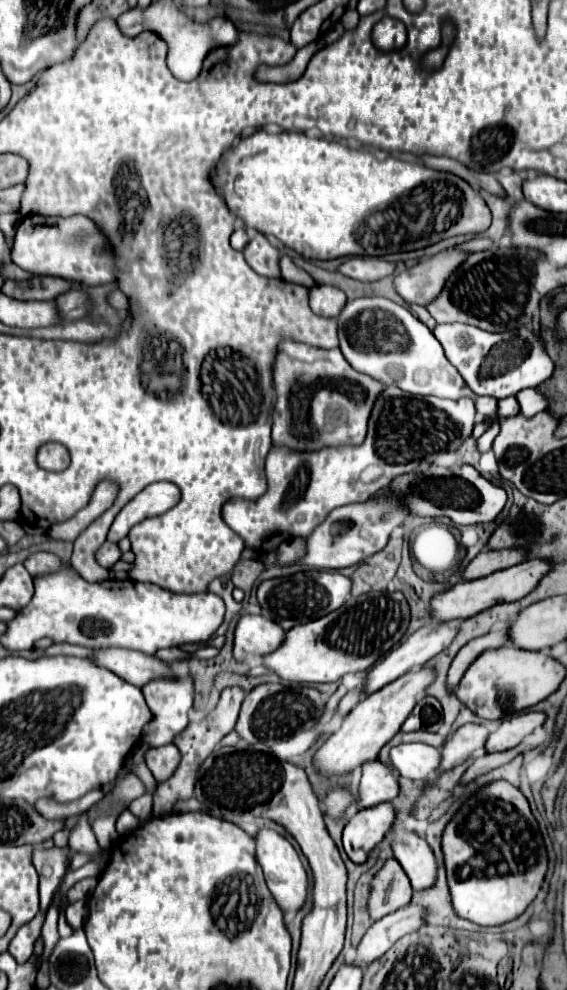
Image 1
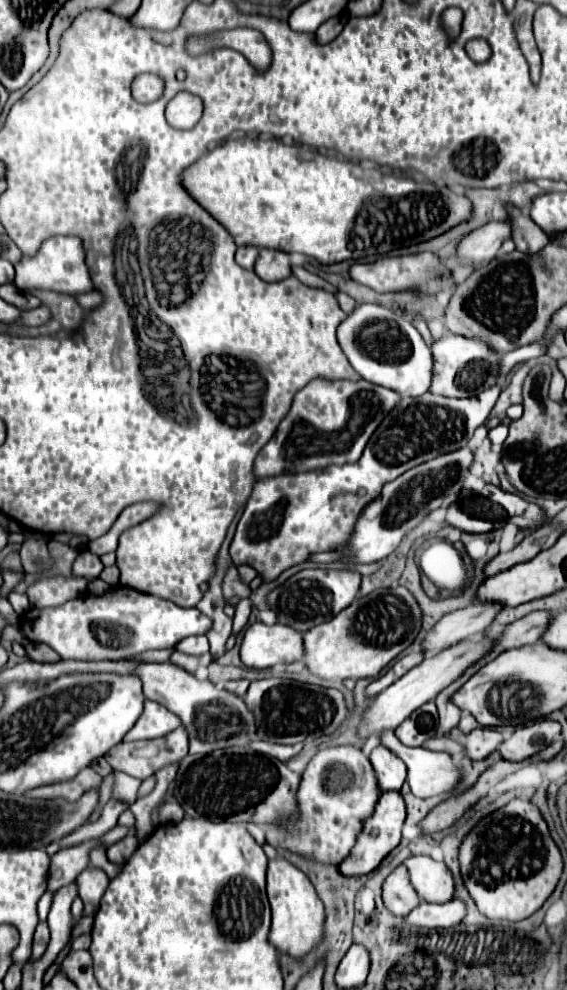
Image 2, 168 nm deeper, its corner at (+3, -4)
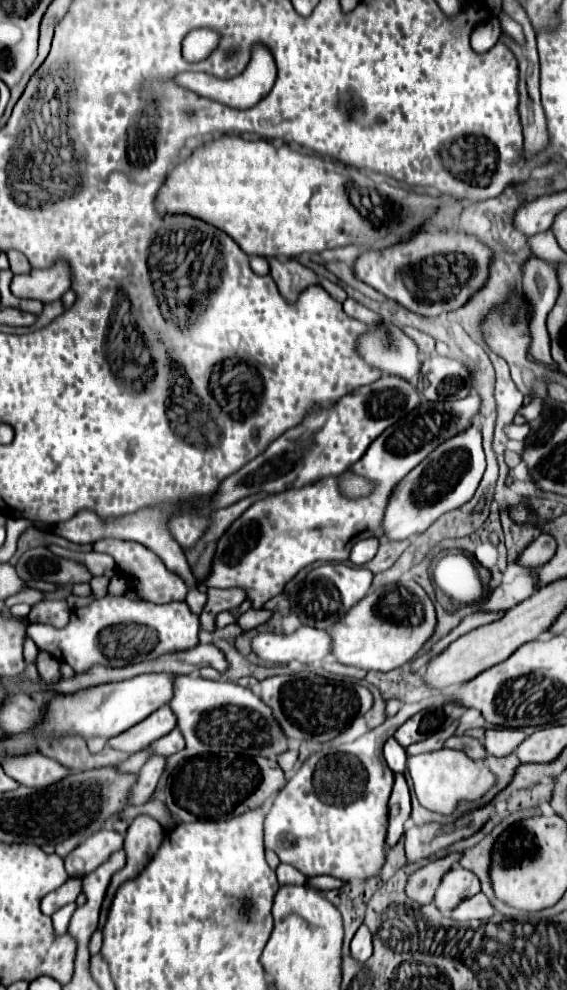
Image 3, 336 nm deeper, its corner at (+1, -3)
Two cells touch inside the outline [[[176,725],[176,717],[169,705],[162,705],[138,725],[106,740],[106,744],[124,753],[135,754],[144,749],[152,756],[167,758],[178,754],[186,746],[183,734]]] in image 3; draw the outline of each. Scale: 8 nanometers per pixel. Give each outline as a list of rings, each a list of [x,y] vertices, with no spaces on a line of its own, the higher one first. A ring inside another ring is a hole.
[[[162,705],[160,709],[153,711],[138,725],[133,725],[119,736],[106,740],[106,744],[124,753],[135,754],[151,744],[152,741],[156,741],[176,729],[176,725],[176,717],[169,705]]]
[[[176,728],[167,733],[164,737],[161,737],[156,741],[152,741],[151,744],[144,747],[144,750],[149,751],[152,756],[167,758],[170,755],[178,754],[185,746],[186,744],[183,734],[179,728]]]

